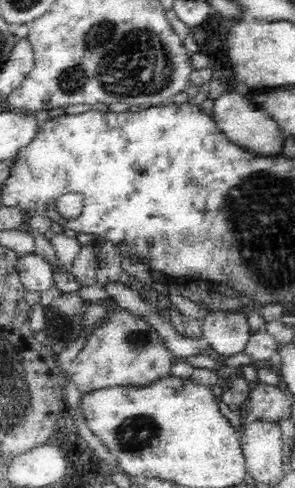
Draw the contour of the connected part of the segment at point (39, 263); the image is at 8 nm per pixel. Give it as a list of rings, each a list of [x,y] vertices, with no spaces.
[[[41,254],[20,256],[17,267],[26,290],[44,293],[54,286],[54,268]]]

